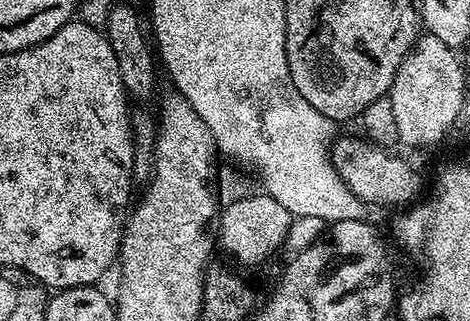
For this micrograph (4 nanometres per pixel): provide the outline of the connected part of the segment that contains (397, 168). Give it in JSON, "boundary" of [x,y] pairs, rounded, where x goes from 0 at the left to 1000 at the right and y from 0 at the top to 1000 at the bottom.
{"boundary":[[[774,427],[719,430],[704,461],[709,520],[721,539],[721,551],[730,551],[747,601],[755,601],[755,614],[770,620],[781,639],[794,642],[796,632],[802,645],[853,651],[877,636],[898,604],[896,558],[866,498],[851,495],[849,486],[834,483],[836,477],[834,467],[787,445]]]}

